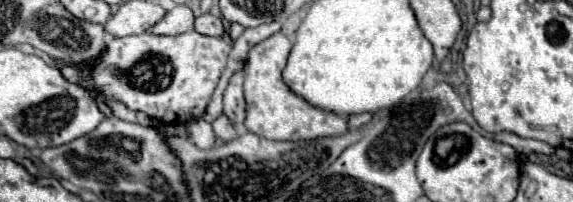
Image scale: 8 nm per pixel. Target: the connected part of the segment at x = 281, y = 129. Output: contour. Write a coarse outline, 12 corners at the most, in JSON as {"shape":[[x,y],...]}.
{"shape":[[291,40],[251,48],[245,128],[293,142],[345,134],[345,116],[313,108],[281,72]]}

